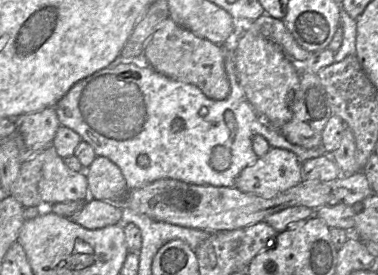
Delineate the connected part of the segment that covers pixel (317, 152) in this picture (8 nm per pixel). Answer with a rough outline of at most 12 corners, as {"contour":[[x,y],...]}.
{"contour":[[222,45],[230,94],[143,62],[101,69],[55,105],[59,122],[120,168],[234,187],[257,134],[301,162],[255,111]]}

